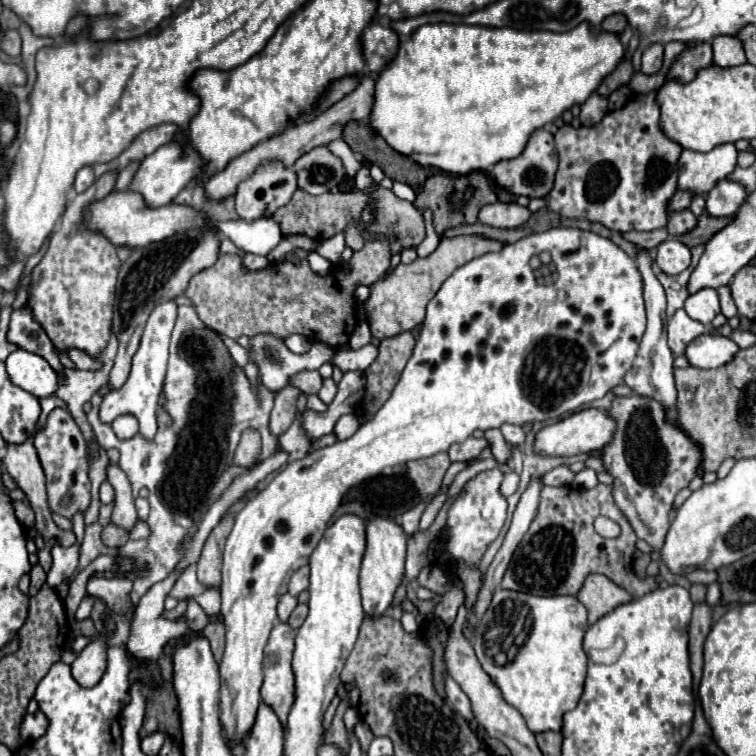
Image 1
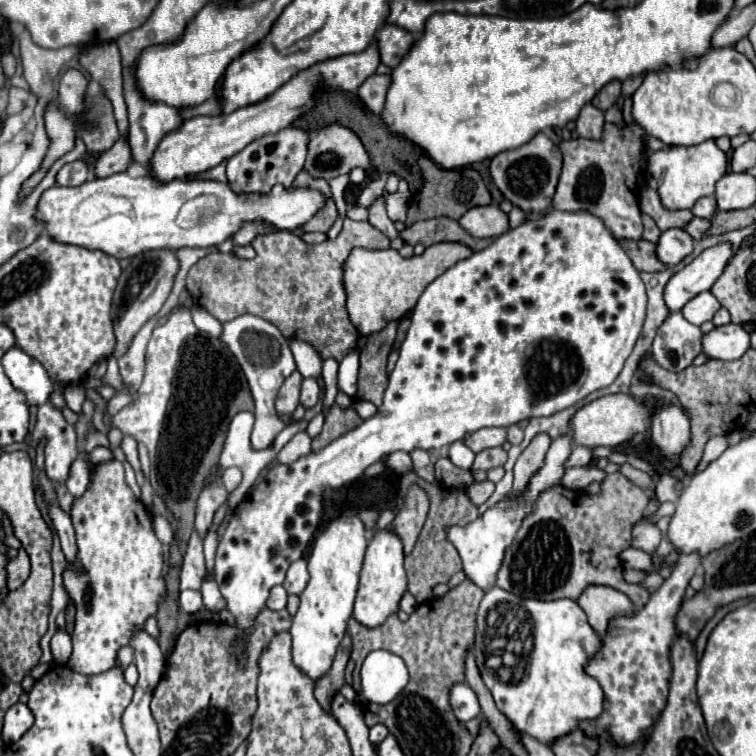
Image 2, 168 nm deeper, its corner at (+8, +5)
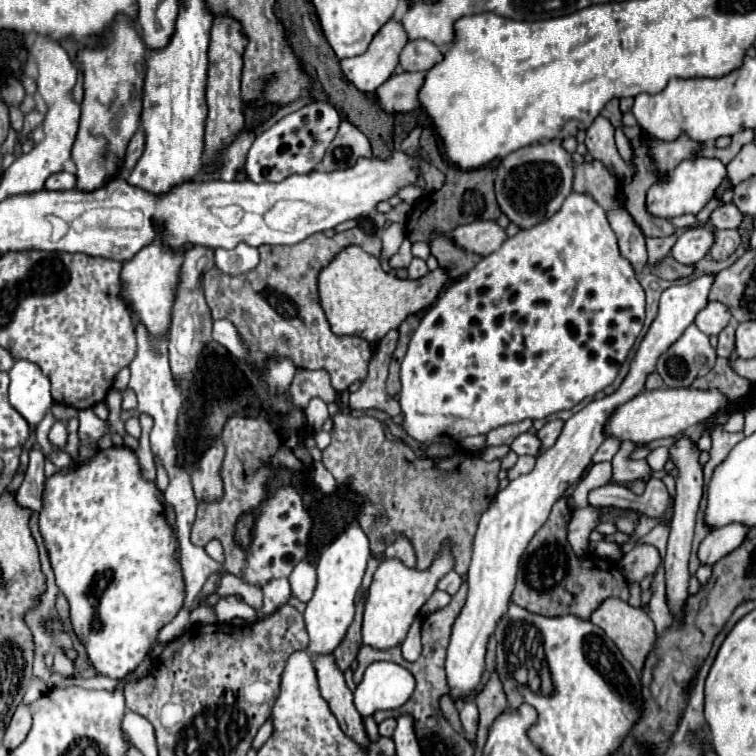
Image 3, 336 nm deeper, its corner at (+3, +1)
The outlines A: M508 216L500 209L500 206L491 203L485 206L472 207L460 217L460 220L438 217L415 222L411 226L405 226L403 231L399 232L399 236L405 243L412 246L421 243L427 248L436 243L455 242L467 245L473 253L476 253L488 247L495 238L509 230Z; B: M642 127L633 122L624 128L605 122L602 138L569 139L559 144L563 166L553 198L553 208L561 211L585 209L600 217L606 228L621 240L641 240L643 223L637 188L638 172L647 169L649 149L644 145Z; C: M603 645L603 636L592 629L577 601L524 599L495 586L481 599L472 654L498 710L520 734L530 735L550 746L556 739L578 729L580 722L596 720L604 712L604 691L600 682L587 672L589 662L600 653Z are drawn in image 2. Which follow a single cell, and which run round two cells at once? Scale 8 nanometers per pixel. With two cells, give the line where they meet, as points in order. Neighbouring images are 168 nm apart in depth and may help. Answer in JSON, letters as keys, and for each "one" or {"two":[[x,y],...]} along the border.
{"A":{"two":[[458,220],[457,222],[470,235],[477,238],[489,237],[492,240]]},"B":"one","C":"one"}

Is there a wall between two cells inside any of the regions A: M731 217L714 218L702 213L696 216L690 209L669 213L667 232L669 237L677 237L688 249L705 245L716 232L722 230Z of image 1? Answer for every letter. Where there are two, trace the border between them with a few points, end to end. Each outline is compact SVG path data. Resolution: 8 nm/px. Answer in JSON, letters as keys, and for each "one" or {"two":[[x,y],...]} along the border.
{"A":{"two":[[697,216],[693,228],[677,237]]}}

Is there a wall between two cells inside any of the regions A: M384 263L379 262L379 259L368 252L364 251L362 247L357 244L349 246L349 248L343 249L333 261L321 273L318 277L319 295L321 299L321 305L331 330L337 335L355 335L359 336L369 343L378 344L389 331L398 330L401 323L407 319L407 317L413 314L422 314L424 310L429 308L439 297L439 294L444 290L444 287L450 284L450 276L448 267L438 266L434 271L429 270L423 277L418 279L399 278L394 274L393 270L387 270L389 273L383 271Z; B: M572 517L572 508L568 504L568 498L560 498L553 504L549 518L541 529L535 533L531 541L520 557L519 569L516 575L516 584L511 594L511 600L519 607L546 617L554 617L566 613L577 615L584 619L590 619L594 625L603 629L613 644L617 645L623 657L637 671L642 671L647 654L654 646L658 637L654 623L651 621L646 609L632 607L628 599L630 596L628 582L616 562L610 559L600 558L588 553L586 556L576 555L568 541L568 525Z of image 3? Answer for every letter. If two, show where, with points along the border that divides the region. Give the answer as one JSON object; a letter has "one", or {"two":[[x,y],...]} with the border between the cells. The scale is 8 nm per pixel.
{"A":"one","B":{"two":[[627,601],[616,596],[608,596],[592,611],[589,615],[590,618]]}}

